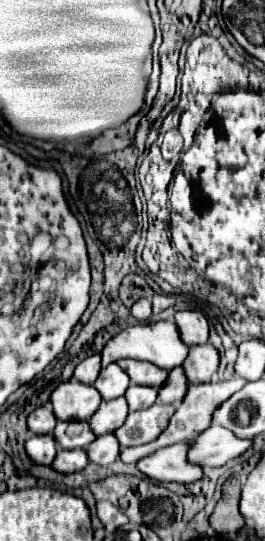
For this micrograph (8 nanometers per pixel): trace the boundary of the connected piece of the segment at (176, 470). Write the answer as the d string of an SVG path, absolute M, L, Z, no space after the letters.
M173 444L161 448L137 462L137 470L157 482L195 482L203 476L201 466L187 462L189 444Z

